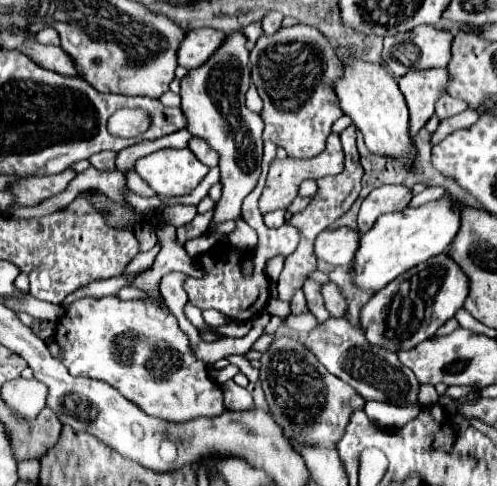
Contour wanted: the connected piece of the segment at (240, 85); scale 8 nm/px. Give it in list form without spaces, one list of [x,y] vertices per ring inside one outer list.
[[[233,32],[225,38],[219,50],[199,68],[187,72],[181,80],[181,112],[187,118],[187,130],[193,136],[207,138],[207,142],[219,152],[223,196],[215,206],[213,224],[241,218],[243,198],[257,186],[261,176],[263,156],[263,120],[245,108],[245,92],[251,84],[251,64],[247,38],[241,32]]]

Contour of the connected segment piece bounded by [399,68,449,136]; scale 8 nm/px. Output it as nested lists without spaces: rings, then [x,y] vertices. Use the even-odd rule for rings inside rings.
[[[447,68],[415,70],[415,72],[405,74],[399,80],[399,88],[405,94],[405,100],[409,106],[413,136],[433,116],[437,100],[443,94],[447,94],[447,84],[449,84],[449,70]]]

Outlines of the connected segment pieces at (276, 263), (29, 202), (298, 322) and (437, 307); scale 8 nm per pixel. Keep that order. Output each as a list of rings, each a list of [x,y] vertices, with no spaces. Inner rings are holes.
[[[275,256],[268,261],[265,274],[271,283],[276,283],[283,269],[285,258],[283,256]]]
[[[67,168],[59,174],[53,176],[43,176],[43,178],[21,178],[17,182],[13,182],[7,190],[13,194],[15,204],[19,206],[35,206],[41,200],[57,194],[59,190],[63,190],[63,182],[71,182],[77,176],[77,172],[73,168]]]
[[[301,312],[299,316],[293,316],[293,314],[289,314],[285,320],[283,320],[283,324],[287,326],[287,328],[291,328],[291,330],[297,330],[297,332],[301,332],[301,334],[307,334],[309,330],[313,330],[315,326],[317,326],[317,320],[315,320],[315,316],[311,314],[311,312]]]
[[[439,254],[395,278],[387,290],[379,290],[379,294],[361,308],[359,326],[371,346],[399,352],[405,342],[405,350],[411,350],[419,342],[431,338],[439,326],[457,314],[465,302],[467,290],[467,278],[459,266],[447,254]]]

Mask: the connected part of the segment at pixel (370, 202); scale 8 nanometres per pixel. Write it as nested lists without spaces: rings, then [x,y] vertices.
[[[379,186],[361,204],[359,210],[359,232],[367,232],[381,214],[401,212],[407,208],[411,192],[405,186]]]

